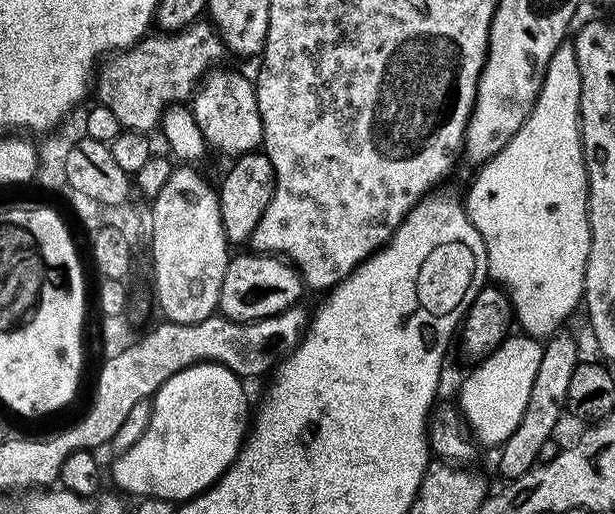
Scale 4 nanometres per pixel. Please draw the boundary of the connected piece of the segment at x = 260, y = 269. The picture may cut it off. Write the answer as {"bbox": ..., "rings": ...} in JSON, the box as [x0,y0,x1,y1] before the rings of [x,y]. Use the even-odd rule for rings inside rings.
{"bbox":[217,251,304,322],"rings":[[[246,251],[243,257],[231,256],[220,287],[217,312],[230,321],[251,322],[276,316],[303,300],[304,282],[297,269],[278,255]]]}

